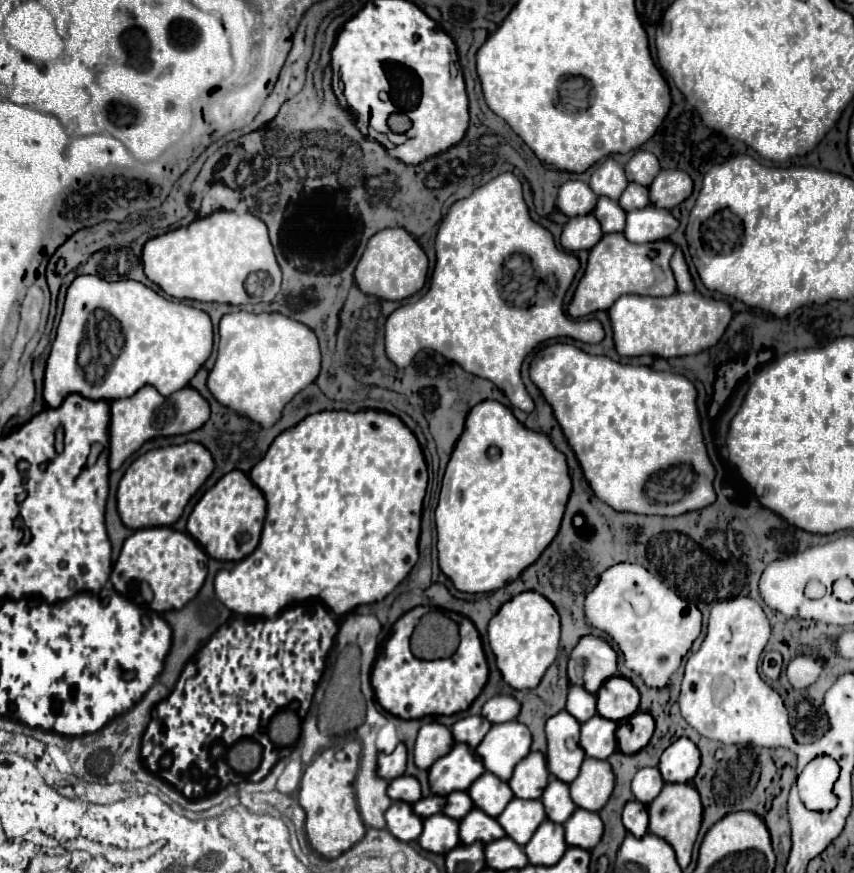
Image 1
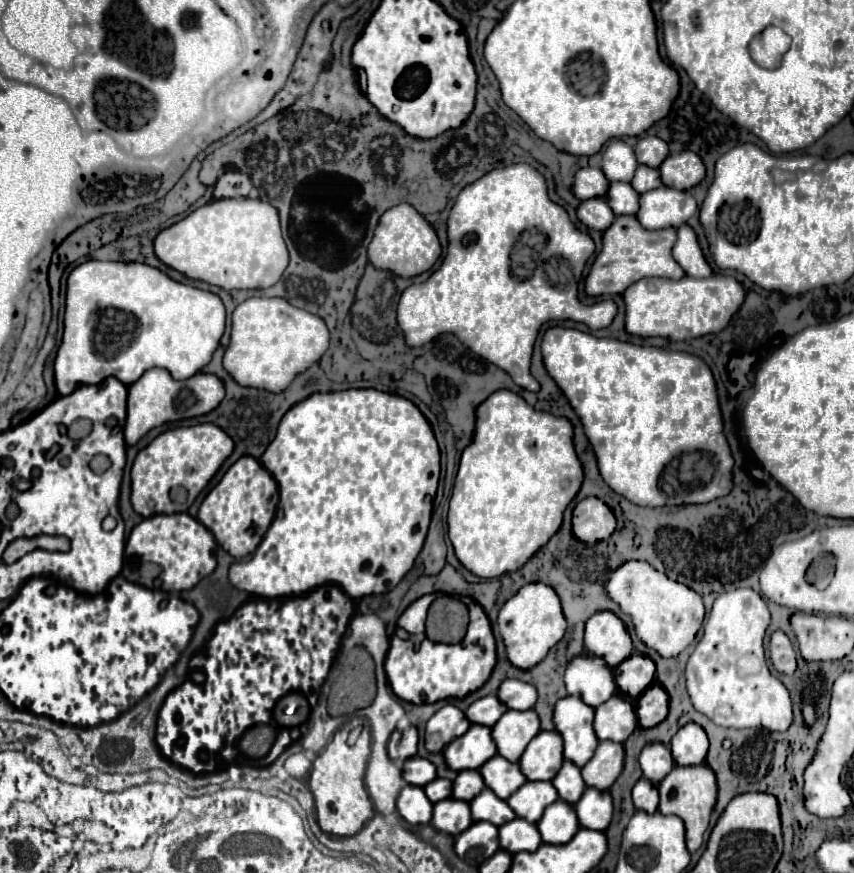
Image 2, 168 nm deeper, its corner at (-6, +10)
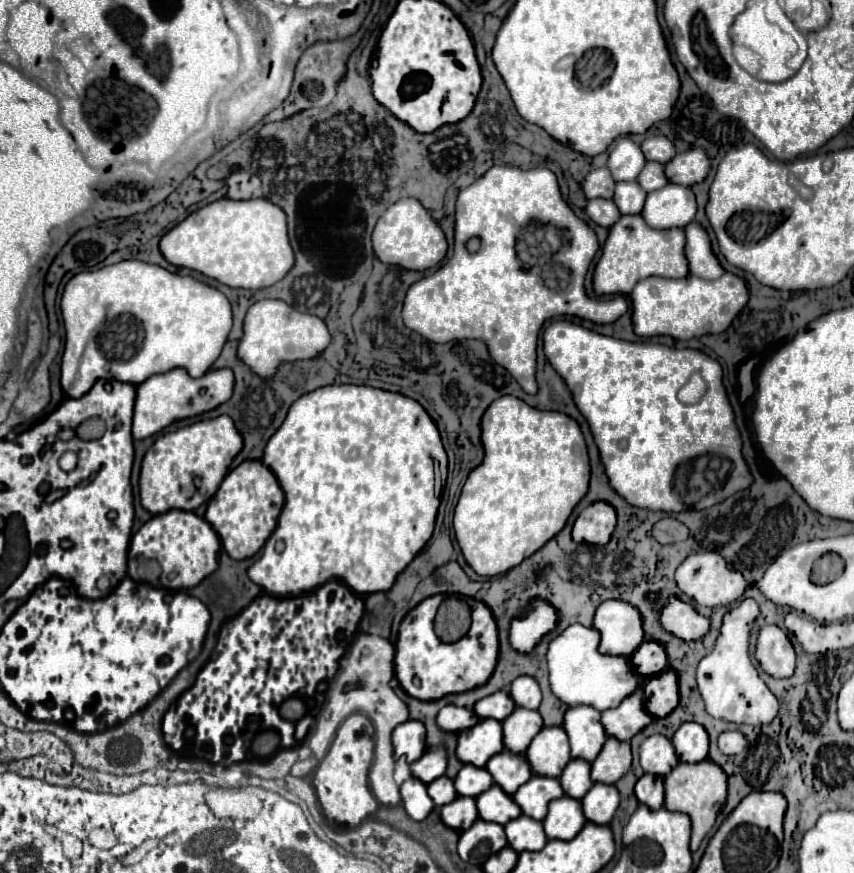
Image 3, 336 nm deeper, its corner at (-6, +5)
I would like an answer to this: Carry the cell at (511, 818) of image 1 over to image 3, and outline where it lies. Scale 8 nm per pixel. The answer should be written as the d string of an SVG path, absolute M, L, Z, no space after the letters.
M533 776L527 784L523 784L513 794L513 800L525 816L535 818L535 820L543 820L547 814L549 802L555 798L561 798L561 796L563 796L563 788L559 786L559 780Z

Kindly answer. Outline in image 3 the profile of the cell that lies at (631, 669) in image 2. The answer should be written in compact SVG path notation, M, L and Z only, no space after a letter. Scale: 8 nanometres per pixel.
M643 642L635 654L631 656L631 664L635 666L635 672L641 678L649 678L655 674L661 674L663 670L667 670L667 658L663 654L663 648L657 642Z

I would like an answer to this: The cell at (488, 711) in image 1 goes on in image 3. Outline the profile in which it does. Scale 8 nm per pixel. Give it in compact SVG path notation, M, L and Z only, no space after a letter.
M519 676L509 688L509 696L513 698L515 706L527 708L527 710L537 710L541 702L539 684L531 676Z

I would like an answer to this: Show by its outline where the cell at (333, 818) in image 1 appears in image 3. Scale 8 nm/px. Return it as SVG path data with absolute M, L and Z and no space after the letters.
M363 714L349 716L337 730L337 736L333 740L333 746L329 754L321 760L321 764L315 770L313 786L317 792L319 806L323 810L323 816L329 824L355 828L363 820L371 818L379 804L373 798L369 784L367 784L367 772L373 758L373 738L365 732L365 726L369 724L369 718Z

